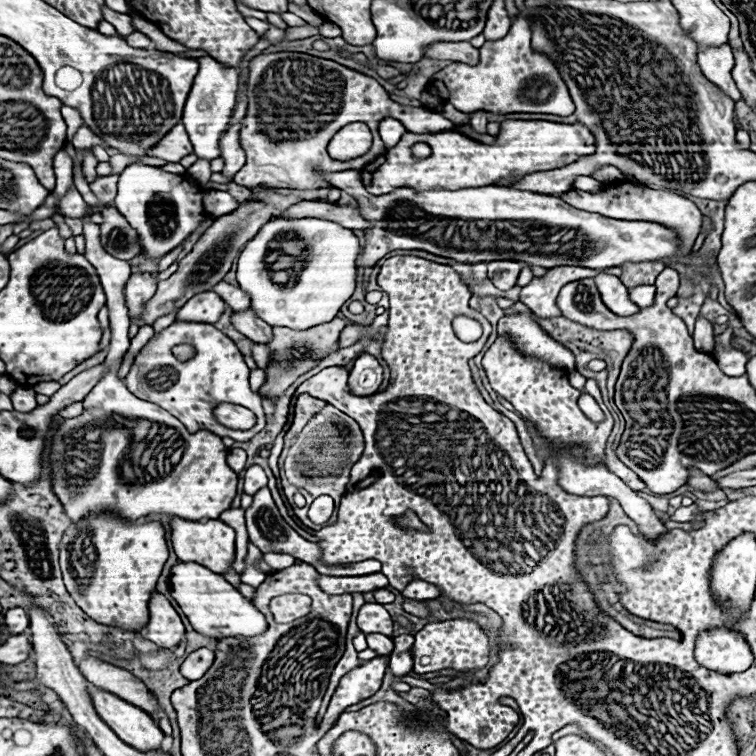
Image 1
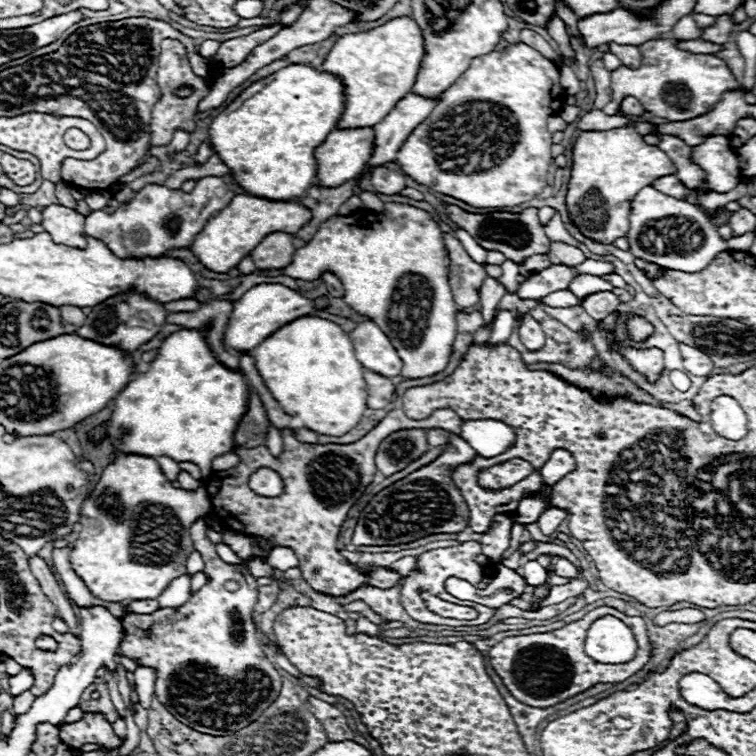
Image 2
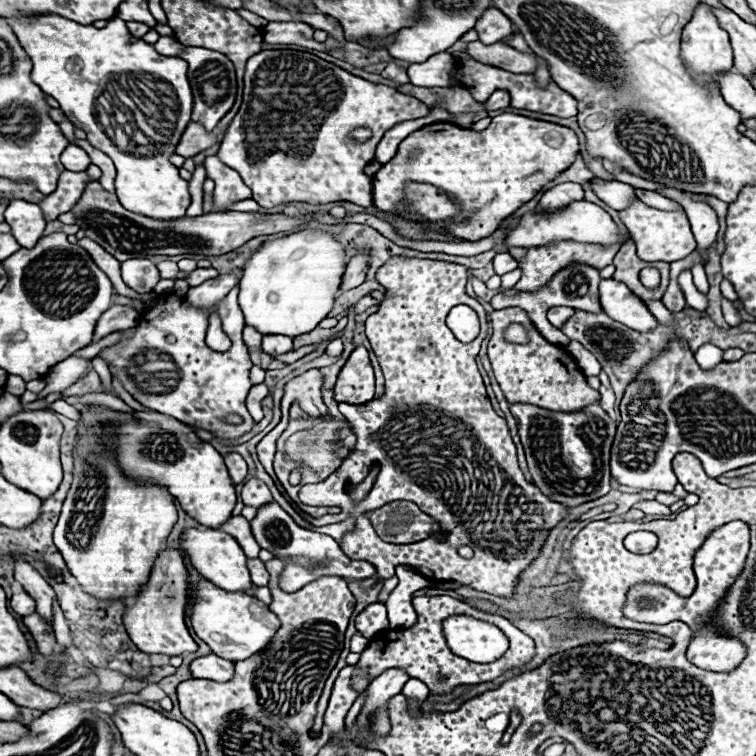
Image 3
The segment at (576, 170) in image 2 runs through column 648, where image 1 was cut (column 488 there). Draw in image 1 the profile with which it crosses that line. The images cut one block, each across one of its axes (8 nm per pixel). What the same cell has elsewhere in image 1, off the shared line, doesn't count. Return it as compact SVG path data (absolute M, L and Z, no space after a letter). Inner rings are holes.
M504 120L500 124L500 134L494 144L480 144L460 132L438 132L438 134L414 134L406 132L400 142L380 156L372 164L362 168L362 178L366 190L374 196L388 194L398 186L508 186L512 180L526 176L530 172L554 170L568 166L584 156L596 152L596 140L592 132L580 122L560 124L546 120ZM424 142L432 148L428 158L414 158L412 146Z

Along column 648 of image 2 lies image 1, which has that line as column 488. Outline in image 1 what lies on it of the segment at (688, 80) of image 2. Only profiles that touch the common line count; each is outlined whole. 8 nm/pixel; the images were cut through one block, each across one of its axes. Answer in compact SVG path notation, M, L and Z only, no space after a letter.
M520 12L512 20L510 32L500 40L486 40L480 48L480 62L468 66L462 62L452 62L430 78L430 84L438 94L452 102L460 112L472 114L476 110L486 110L490 114L556 114L570 116L574 112L574 102L568 88L556 68L556 64L542 52L530 46L530 24L528 14Z

